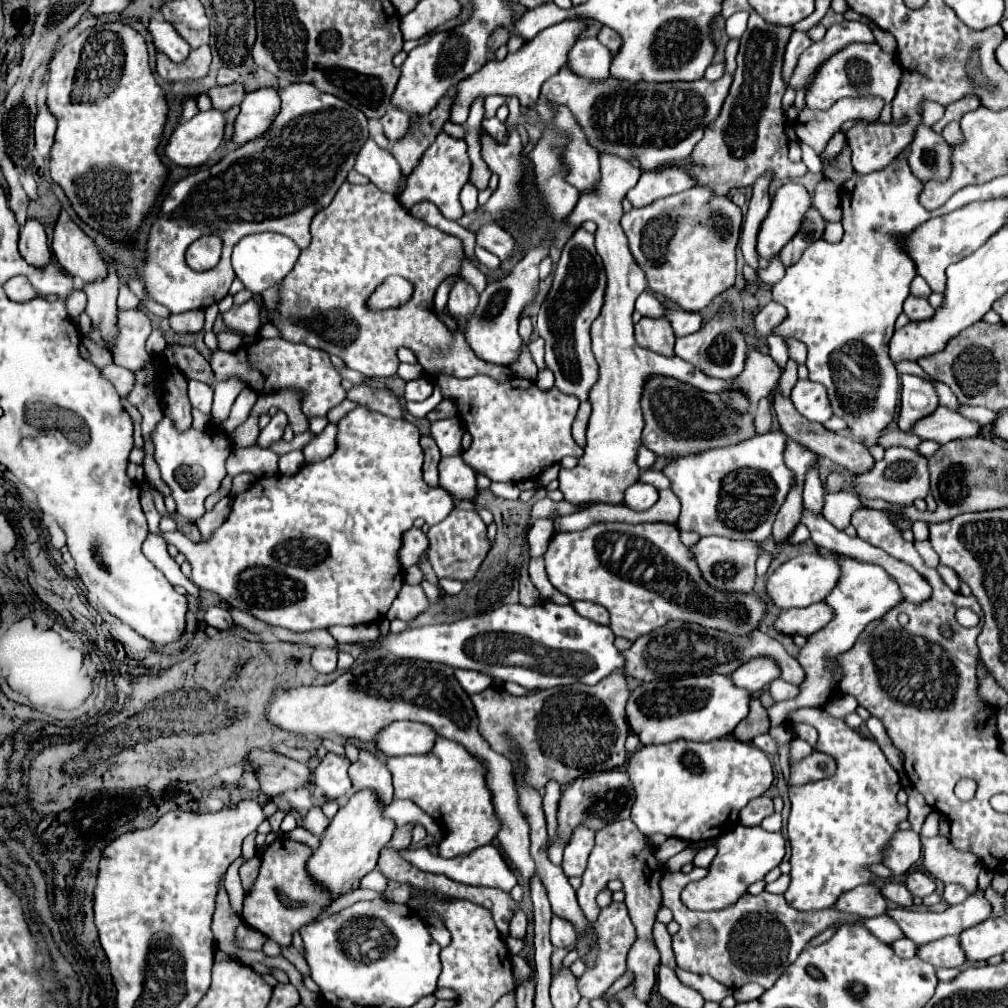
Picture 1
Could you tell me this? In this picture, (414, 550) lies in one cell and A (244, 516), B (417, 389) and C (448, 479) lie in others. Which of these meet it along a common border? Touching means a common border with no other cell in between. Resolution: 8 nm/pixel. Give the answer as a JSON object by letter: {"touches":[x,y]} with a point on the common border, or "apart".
{"A":{"touches":[400,547]},"B":"apart","C":"apart"}

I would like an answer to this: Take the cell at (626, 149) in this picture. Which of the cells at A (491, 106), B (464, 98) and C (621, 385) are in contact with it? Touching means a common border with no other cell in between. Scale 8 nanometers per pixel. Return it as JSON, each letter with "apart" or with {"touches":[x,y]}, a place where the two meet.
{"A":"apart","B":{"touches":[546,81]},"C":{"touches":[615,154]}}

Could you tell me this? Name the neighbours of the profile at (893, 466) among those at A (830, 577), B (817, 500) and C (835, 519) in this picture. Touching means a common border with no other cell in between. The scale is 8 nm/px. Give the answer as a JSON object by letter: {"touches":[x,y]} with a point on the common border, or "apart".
{"A":"apart","B":{"touches":[824,487]},"C":{"touches":[844,491]}}

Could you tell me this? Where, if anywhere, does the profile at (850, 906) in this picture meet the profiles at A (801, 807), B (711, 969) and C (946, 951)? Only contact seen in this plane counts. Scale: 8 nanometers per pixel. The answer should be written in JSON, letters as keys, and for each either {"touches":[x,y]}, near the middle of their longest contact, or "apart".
{"A":{"touches":[852,889]},"B":{"touches":[846,913]},"C":"apart"}

